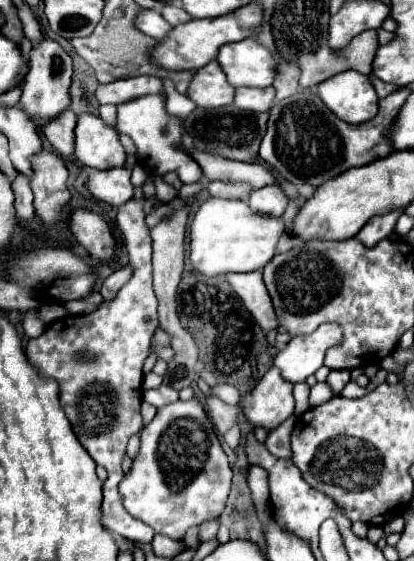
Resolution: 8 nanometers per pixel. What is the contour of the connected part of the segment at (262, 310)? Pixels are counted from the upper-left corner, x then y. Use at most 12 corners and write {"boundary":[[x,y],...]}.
{"boundary":[[260,271],[226,279],[266,335],[278,329]]}

